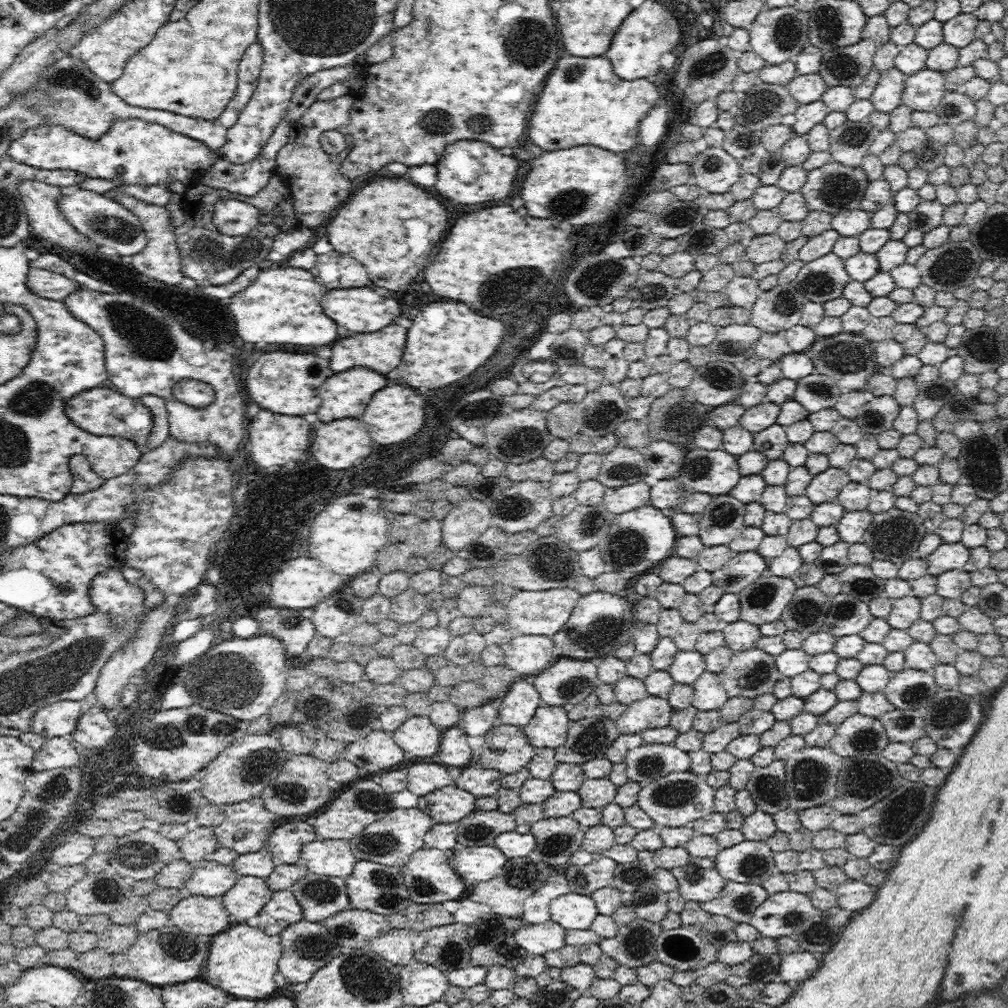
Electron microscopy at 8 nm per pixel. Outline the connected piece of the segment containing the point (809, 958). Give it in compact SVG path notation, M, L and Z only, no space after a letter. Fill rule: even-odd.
M796 951L792 953L780 954L781 961L779 964L779 980L797 985L811 977L816 970L820 961L814 958L812 953Z

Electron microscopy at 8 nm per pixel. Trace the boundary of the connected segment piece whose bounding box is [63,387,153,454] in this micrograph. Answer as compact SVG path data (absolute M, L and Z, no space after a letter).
M94 387L72 396L71 399L68 399L64 403L63 409L66 416L78 428L96 436L106 435L127 438L135 443L142 454L146 451L146 446L148 446L148 436L150 436L153 427L153 416L152 411L142 404L140 398L130 398L129 396L124 395L124 393L120 393L118 390L114 391L114 389L110 389L109 387Z

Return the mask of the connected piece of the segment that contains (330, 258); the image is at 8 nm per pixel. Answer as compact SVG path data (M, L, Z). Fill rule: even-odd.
M332 250L328 254L317 254L317 260L318 282L328 288L362 288L370 284L362 264L350 256Z

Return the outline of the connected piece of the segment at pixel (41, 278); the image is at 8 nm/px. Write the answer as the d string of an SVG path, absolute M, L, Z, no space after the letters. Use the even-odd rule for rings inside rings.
M36 267L28 269L26 284L34 294L62 302L66 295L79 288L77 282L70 280L66 275Z

